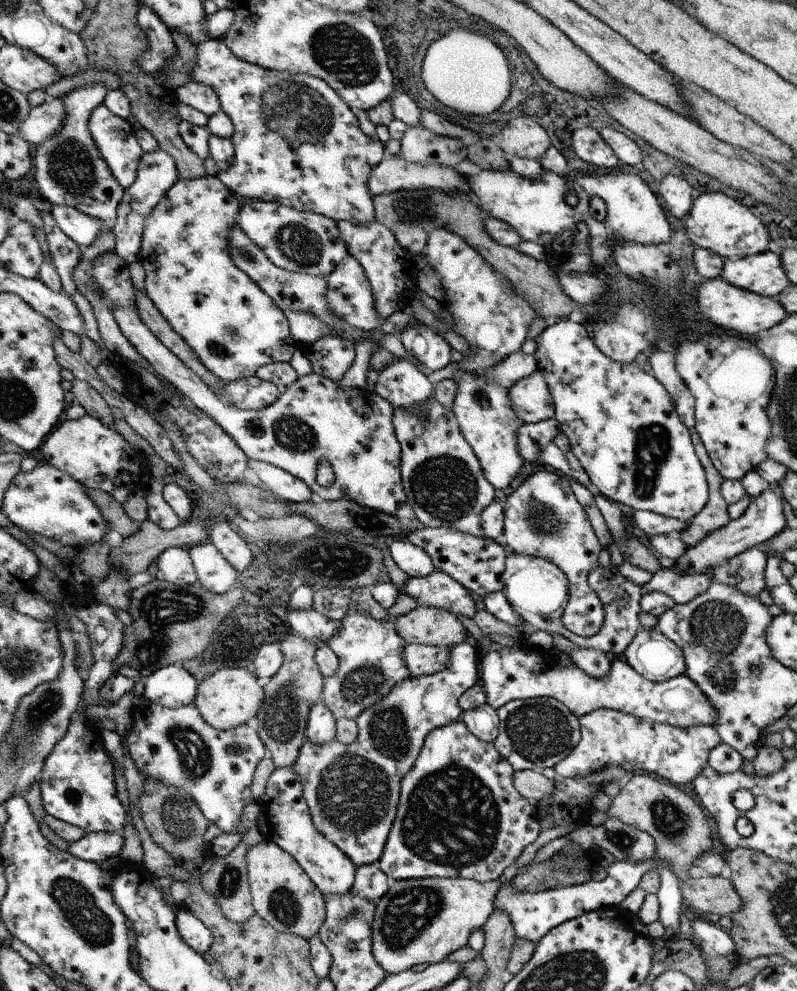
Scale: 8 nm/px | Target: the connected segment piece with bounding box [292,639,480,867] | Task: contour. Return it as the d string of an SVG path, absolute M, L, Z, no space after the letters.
M471 639L462 641L448 648L449 664L441 672L409 677L396 684L379 703L372 704L355 718L359 733L352 744L314 744L305 736L292 770L304 788L304 800L307 800L312 822L316 824L316 830L328 836L328 840L343 850L357 867L376 863L383 855L388 833L396 818L402 779L414 766L428 734L461 718L463 697L480 678L475 649L476 645Z

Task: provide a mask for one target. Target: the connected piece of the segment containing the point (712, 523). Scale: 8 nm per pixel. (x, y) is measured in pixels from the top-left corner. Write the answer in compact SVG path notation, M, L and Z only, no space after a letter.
M696 429L689 430L691 439L696 451L698 460L702 463L705 470L706 480L708 483L708 502L698 514L690 521L690 526L686 530L682 530L677 536L686 544L687 548L696 546L700 542L700 538L706 538L708 534L712 534L716 528L722 528L730 522L727 508L729 504L724 500L720 492L723 481L722 475L713 466L704 444L700 440L700 436L696 434Z

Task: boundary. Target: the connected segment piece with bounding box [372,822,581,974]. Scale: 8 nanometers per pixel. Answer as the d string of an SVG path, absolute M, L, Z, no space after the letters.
M567 822L557 827L549 828L545 832L540 832L538 838L528 845L517 861L504 870L504 874L492 882L478 882L478 880L468 880L465 878L417 878L412 880L394 880L389 878L388 892L376 900L376 912L374 926L372 927L372 956L375 956L376 962L384 968L386 974L399 973L400 971L410 970L418 964L436 964L445 960L456 950L465 947L472 936L474 930L483 928L490 914L494 910L494 900L502 884L512 880L514 876L520 873L520 868L528 865L535 858L537 851L550 840L563 837L576 830L581 824Z

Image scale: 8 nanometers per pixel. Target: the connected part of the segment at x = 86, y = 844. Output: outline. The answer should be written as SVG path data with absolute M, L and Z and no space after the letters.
M118 832L85 834L80 840L68 843L68 851L76 858L101 863L118 856L124 848L124 838Z

